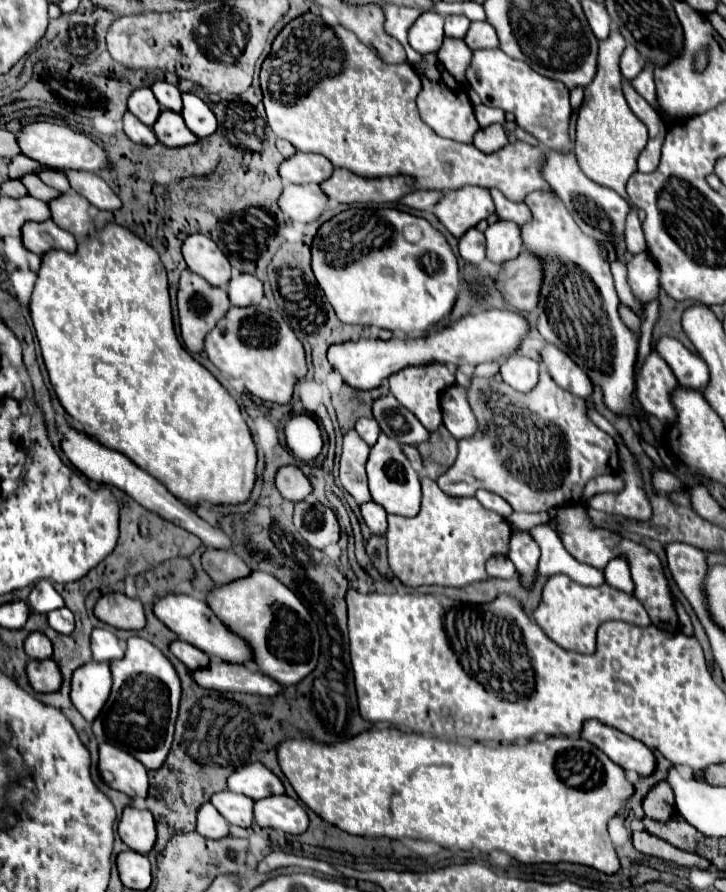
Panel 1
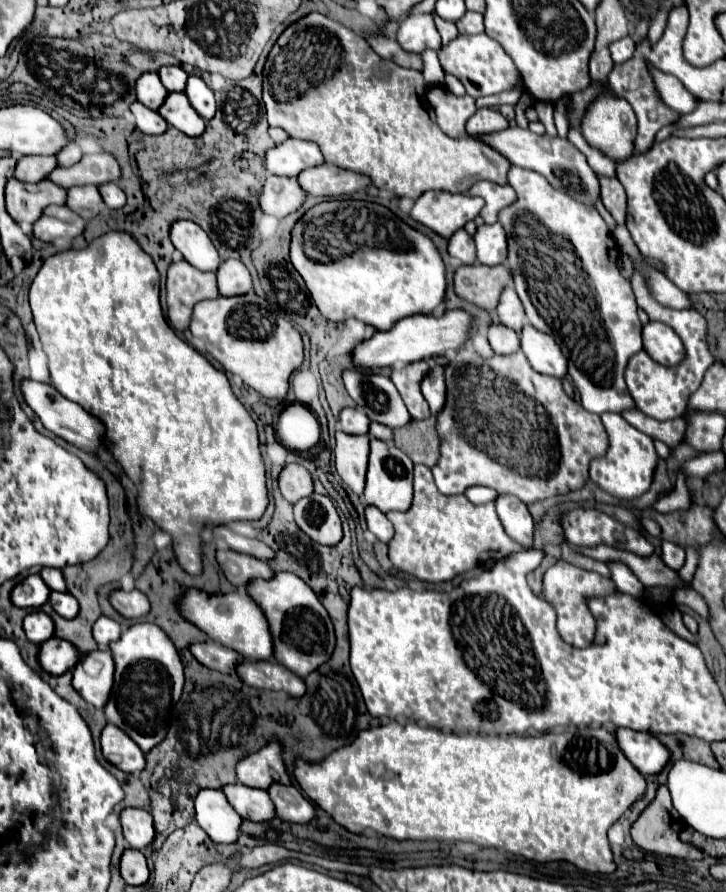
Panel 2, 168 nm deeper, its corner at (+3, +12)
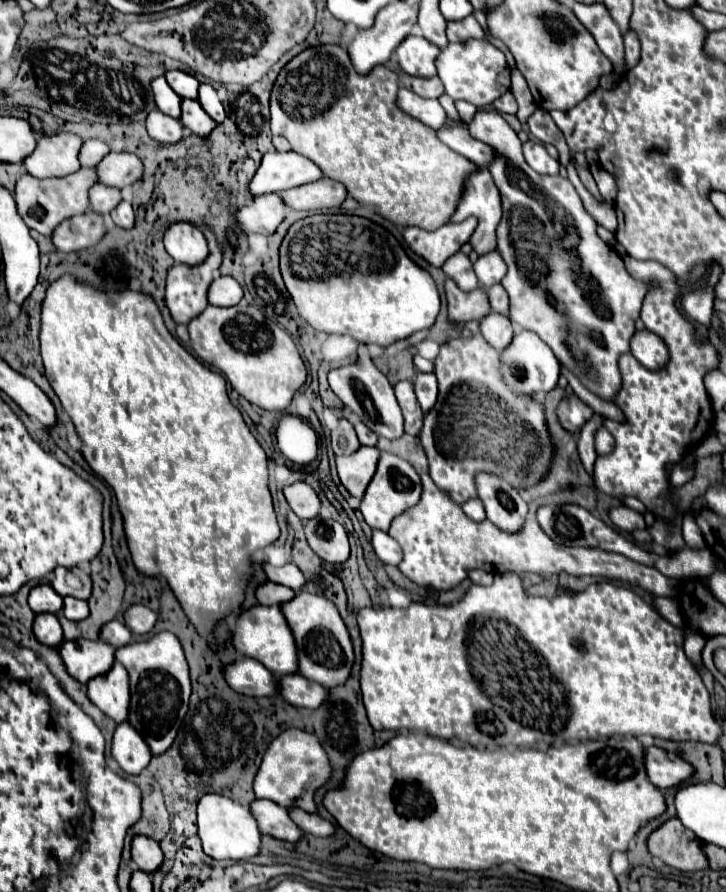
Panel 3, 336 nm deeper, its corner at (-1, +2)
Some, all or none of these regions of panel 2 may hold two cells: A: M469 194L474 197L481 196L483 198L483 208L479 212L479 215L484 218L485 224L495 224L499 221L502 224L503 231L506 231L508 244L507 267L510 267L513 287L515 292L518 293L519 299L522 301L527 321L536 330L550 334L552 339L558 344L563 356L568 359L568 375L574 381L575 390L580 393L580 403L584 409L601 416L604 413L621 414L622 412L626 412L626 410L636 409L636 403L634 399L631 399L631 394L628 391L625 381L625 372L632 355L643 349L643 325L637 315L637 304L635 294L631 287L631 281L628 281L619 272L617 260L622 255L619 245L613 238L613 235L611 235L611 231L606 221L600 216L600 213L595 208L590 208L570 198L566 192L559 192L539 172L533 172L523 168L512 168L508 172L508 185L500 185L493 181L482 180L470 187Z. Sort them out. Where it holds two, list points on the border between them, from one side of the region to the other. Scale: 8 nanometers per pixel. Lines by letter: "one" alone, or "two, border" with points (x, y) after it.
A: two, border (508, 185), (515, 192), (516, 198), (513, 203), (505, 207), (498, 214), (498, 220)

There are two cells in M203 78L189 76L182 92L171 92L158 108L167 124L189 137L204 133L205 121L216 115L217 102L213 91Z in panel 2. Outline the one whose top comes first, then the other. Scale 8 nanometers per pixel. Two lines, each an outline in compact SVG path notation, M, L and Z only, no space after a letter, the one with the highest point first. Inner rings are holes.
M191 75L188 77L184 89L191 106L195 108L204 121L214 118L218 107L215 95L210 89L203 78Z
M184 91L168 93L157 112L167 124L174 126L186 136L197 137L204 133L205 121L191 106Z

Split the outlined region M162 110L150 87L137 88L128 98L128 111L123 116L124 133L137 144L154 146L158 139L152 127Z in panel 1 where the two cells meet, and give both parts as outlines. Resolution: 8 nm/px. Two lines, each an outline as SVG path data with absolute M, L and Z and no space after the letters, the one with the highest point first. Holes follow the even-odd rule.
M150 87L137 88L128 98L128 111L149 127L153 127L162 110Z
M127 111L123 116L123 130L126 136L137 144L143 144L144 146L154 146L158 143L155 131L152 127L143 124L139 118L134 114Z

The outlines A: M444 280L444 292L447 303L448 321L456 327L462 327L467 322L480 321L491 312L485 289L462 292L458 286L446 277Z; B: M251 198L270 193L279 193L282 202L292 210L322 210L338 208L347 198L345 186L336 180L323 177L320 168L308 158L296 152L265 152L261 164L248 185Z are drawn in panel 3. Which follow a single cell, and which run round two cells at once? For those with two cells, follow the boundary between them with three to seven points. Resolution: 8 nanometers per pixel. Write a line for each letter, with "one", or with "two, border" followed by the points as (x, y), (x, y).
A: one
B: two, border (322, 177), (300, 185), (278, 192)

